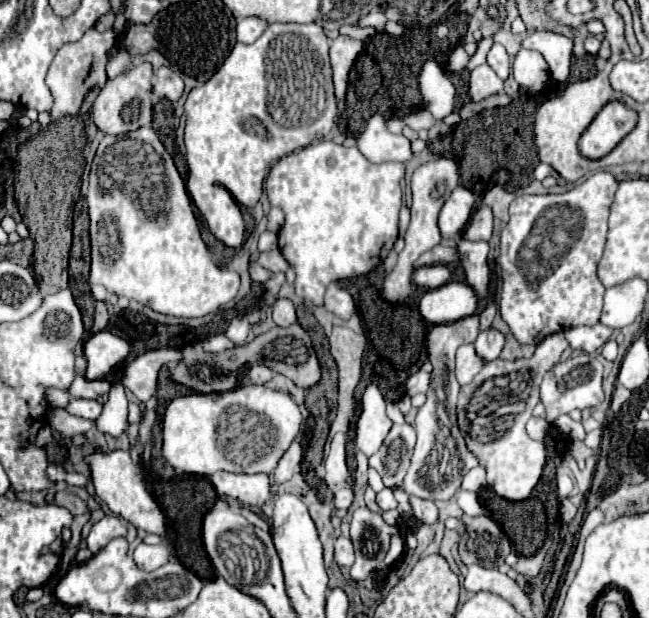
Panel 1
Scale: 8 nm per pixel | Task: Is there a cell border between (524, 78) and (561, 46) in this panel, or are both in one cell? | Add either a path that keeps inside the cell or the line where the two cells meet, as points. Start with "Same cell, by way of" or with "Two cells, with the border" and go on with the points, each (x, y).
Two cells, with the border (521, 48), (538, 51), (538, 53), (541, 53), (546, 58), (546, 61), (549, 63), (551, 69), (552, 80)

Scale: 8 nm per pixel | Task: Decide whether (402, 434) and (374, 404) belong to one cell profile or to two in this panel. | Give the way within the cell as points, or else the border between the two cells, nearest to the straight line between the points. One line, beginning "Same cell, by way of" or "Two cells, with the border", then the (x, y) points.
Two cells, with the border (369, 458), (380, 449), (393, 424)

